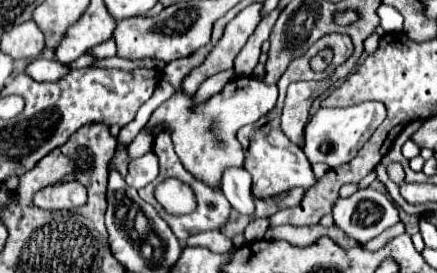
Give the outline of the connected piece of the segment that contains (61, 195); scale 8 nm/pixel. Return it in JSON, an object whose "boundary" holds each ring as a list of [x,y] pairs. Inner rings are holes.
{"boundary":[[[78,181],[56,185],[56,187],[44,187],[34,193],[32,203],[40,209],[76,209],[86,203],[86,187]]]}

